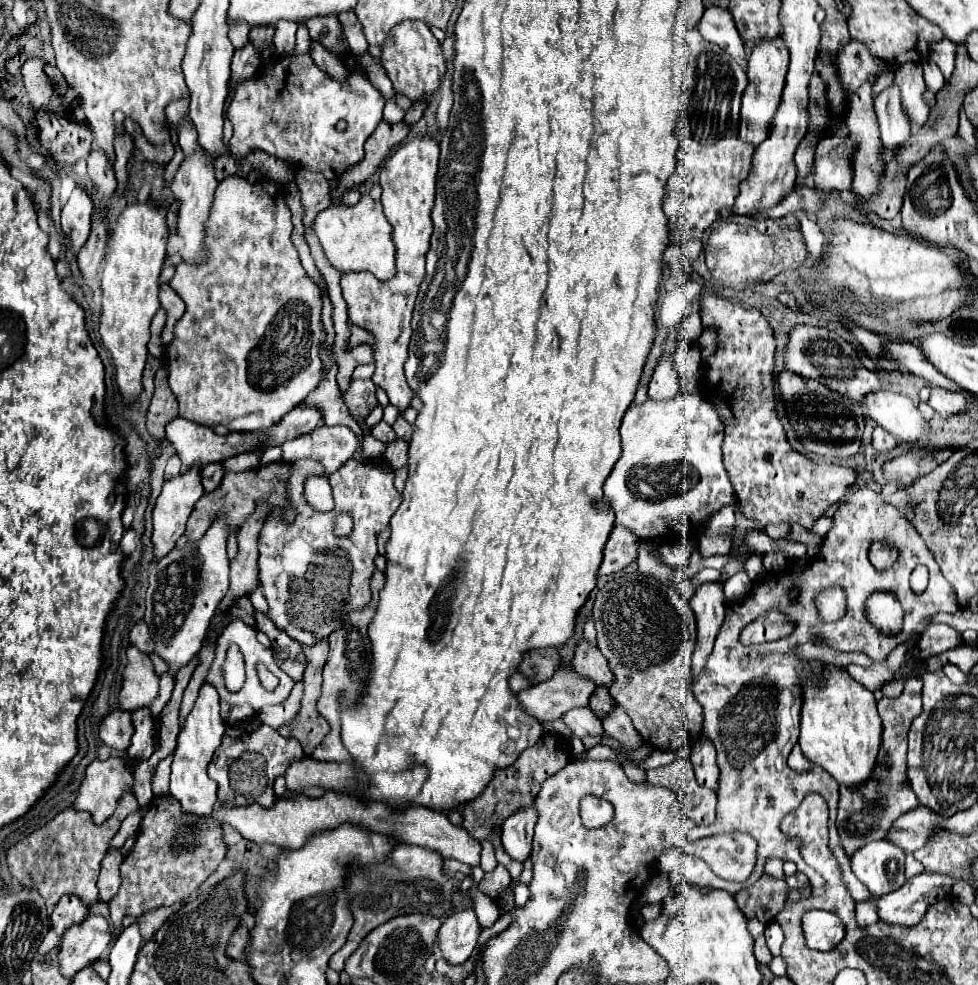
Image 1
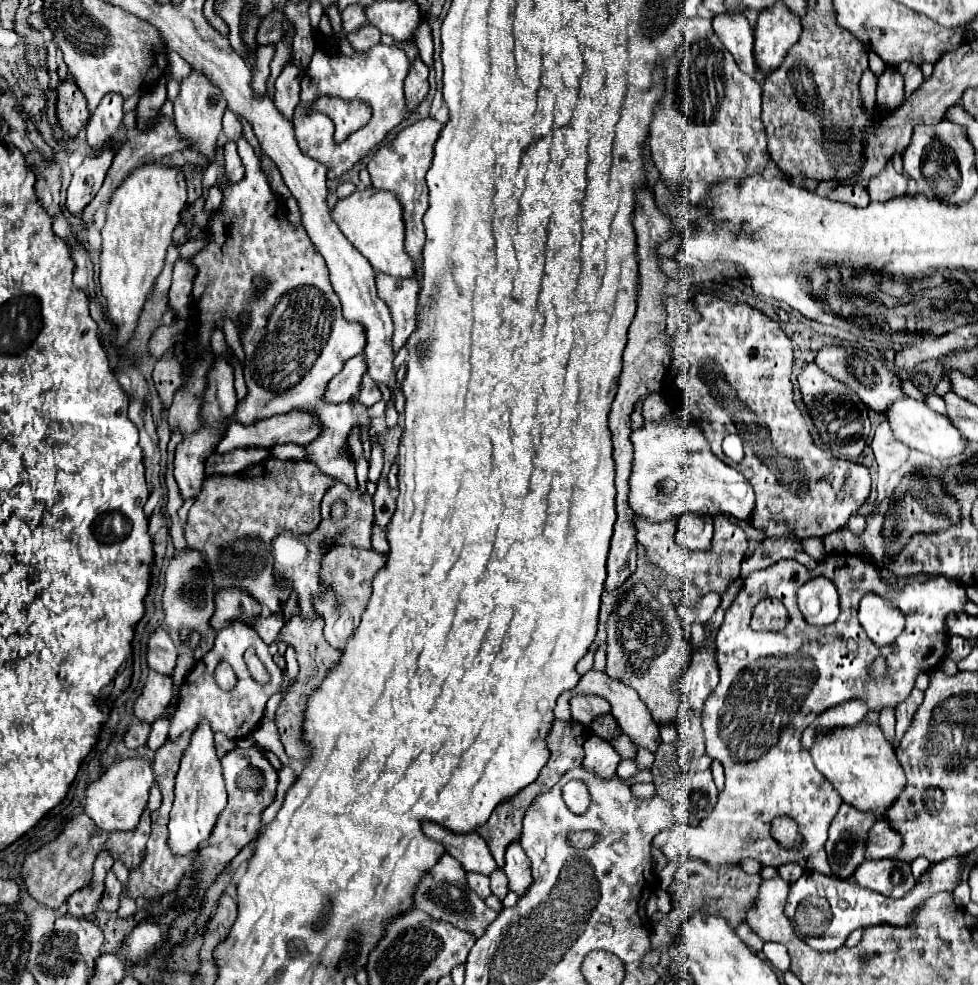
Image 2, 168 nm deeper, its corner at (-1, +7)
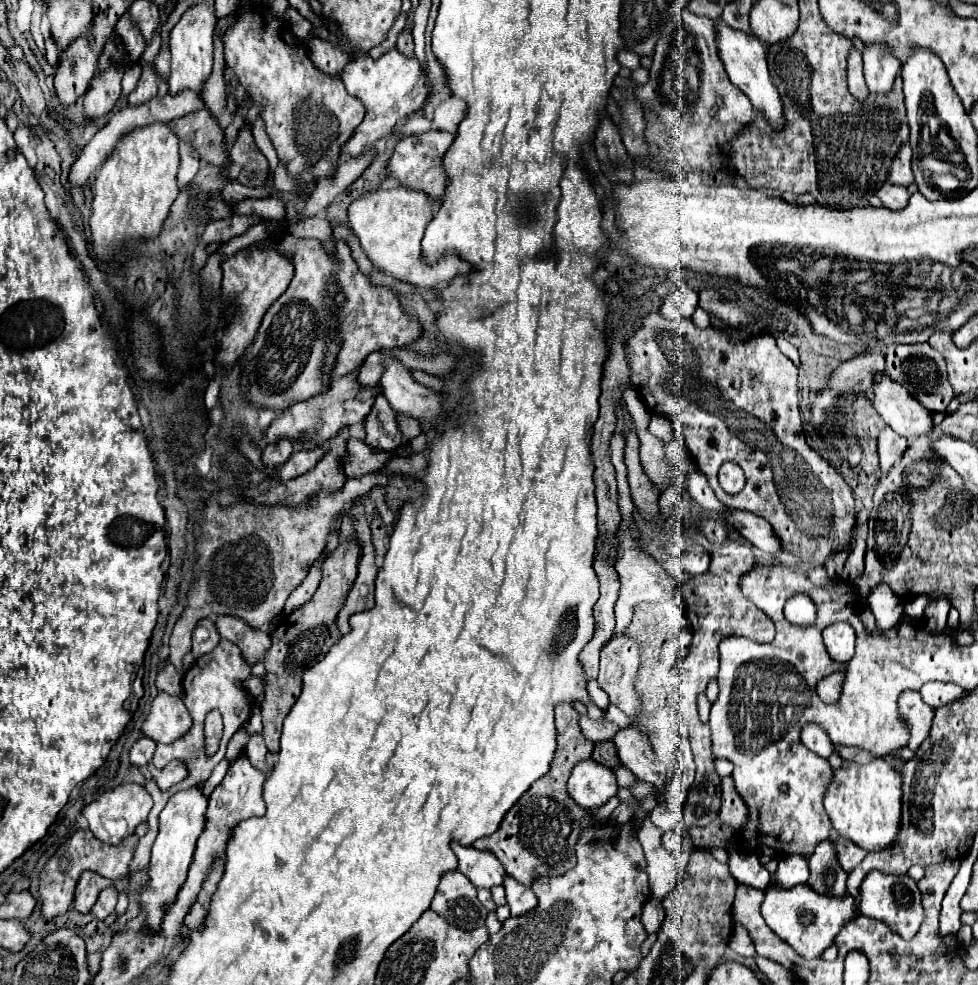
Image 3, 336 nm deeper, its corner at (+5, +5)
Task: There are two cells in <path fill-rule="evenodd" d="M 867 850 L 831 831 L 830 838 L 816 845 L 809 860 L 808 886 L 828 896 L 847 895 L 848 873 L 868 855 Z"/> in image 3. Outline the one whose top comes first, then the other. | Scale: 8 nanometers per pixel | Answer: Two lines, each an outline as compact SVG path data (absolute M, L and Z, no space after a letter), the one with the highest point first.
M835 830L831 831L830 838L836 844L837 856L839 856L840 865L846 870L846 872L851 872L864 860L866 855L869 854L867 850L863 850L861 846L857 846L848 838L844 836L837 835Z
M831 838L820 841L812 856L807 860L809 860L807 883L810 888L828 896L847 895L849 872L840 865L836 844Z

